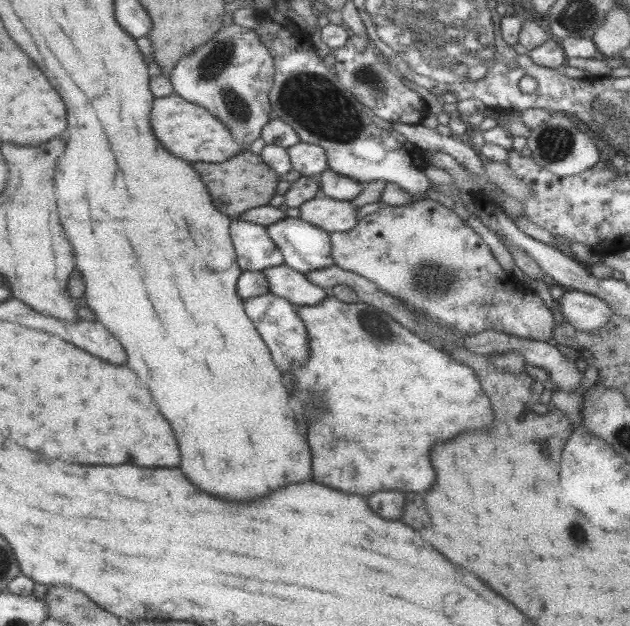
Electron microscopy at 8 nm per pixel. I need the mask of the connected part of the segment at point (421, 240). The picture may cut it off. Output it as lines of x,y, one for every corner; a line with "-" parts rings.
422,198
419,201
412,201
410,204
403,204
402,206
381,204
380,208
375,212
365,215
360,219
359,222
354,225
354,228
346,232
329,232
329,239
331,244
330,256
333,264
338,268
349,270
354,274
363,276
366,280
374,283
380,290
392,295
394,298
400,299
404,304
420,309
426,316
434,317
446,325
452,325
454,328
466,334
473,335
481,333
486,329
494,329
507,334
509,332
523,339
532,339
535,341
547,342
553,338
553,328
555,324
552,319
552,313
544,306
540,297
538,297
522,280
502,270
492,253
490,253
488,246
480,239
480,236
476,234
471,227
466,225
466,222
464,222
458,214
452,211
450,204
440,198

